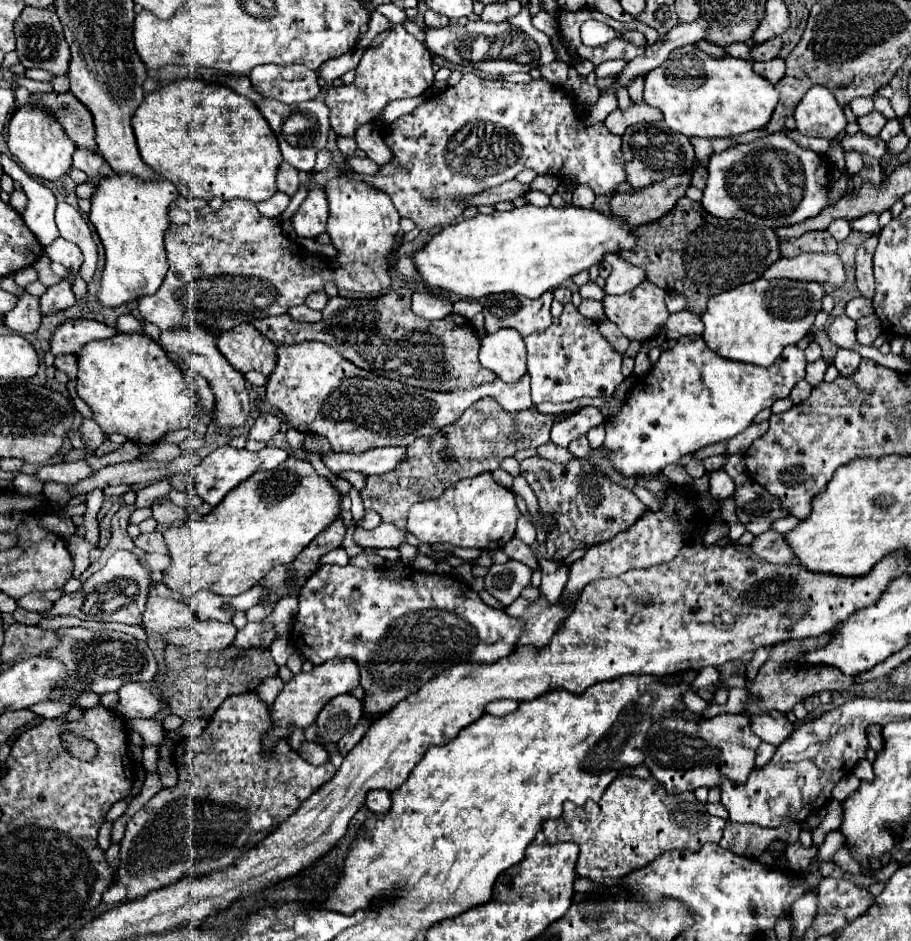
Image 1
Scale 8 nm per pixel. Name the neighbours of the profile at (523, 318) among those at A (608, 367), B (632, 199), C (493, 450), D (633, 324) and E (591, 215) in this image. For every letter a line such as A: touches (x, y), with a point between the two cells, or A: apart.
A: touches (537, 331)
B: apart
C: apart
D: apart
E: touches (517, 294)

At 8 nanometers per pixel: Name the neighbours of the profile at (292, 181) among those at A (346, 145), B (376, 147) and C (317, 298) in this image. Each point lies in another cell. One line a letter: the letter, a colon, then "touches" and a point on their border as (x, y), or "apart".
A: apart
B: apart
C: apart

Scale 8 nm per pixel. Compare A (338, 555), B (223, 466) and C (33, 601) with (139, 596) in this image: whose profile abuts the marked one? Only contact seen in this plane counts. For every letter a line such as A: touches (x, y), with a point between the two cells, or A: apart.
A: apart
B: apart
C: touches (55, 602)

